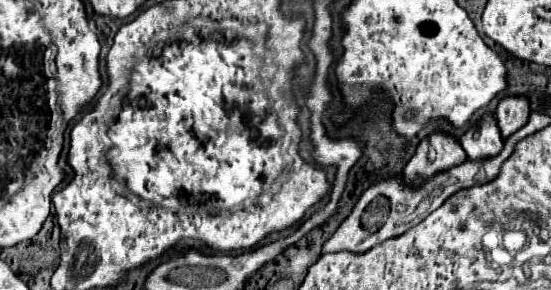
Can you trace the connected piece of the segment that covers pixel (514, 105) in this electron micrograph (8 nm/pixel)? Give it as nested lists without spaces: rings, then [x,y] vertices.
[[[524,97],[502,99],[496,111],[496,119],[498,119],[498,129],[500,129],[502,139],[508,139],[514,131],[524,127],[526,121],[530,119],[528,101]]]

